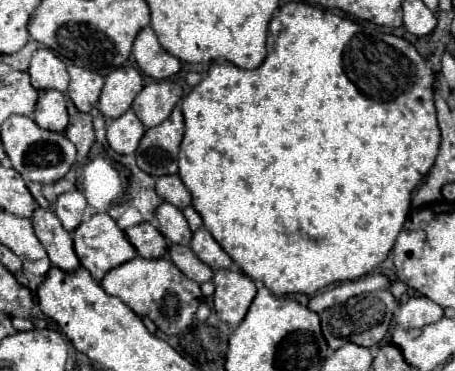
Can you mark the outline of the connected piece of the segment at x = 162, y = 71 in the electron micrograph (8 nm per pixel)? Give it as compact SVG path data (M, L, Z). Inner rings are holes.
M143 27L137 33L135 45L133 45L133 57L139 65L139 69L153 79L165 79L169 75L175 75L181 69L179 59L169 55L161 47L161 43L151 27Z

